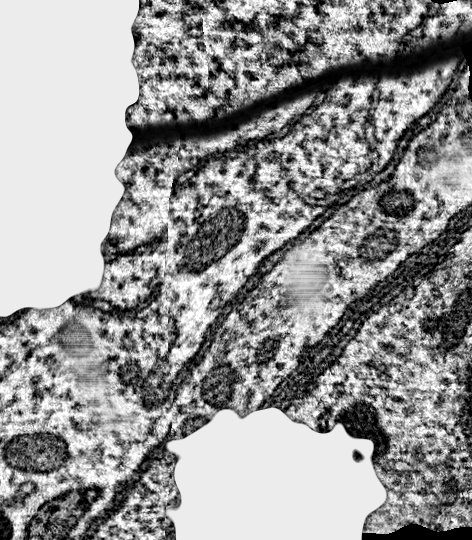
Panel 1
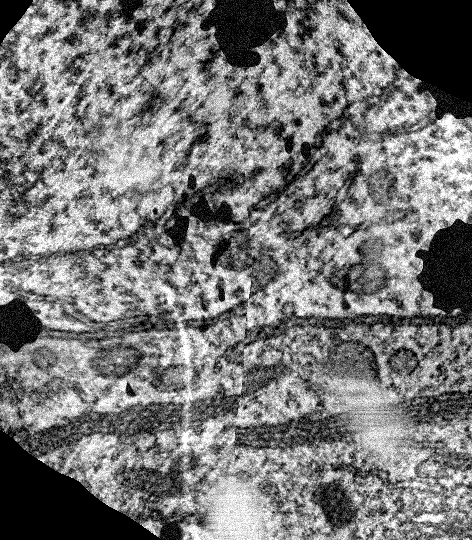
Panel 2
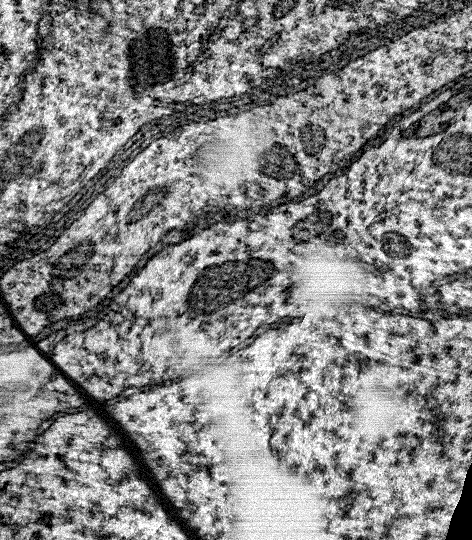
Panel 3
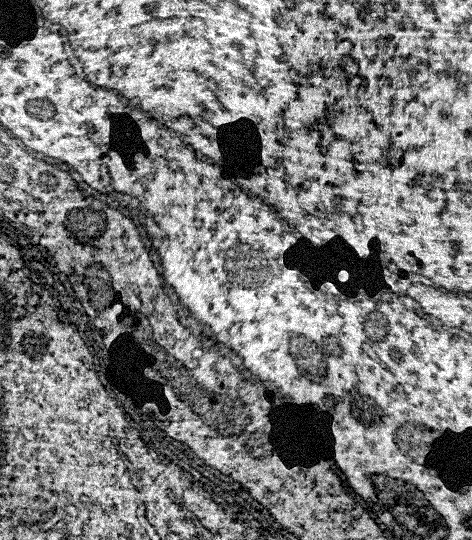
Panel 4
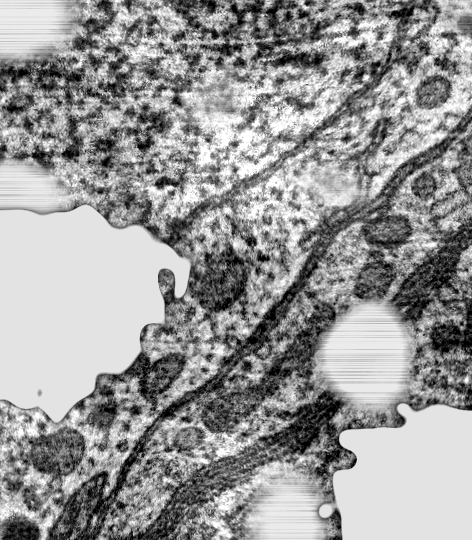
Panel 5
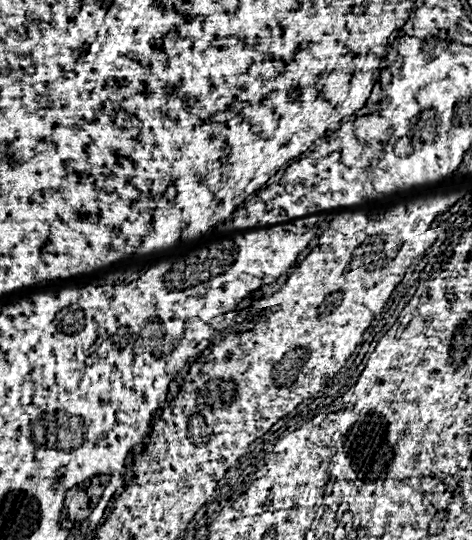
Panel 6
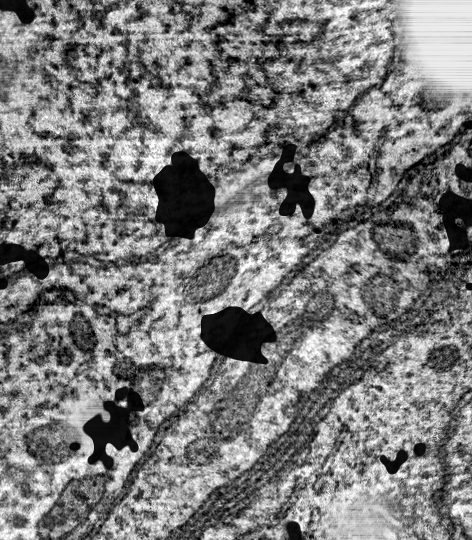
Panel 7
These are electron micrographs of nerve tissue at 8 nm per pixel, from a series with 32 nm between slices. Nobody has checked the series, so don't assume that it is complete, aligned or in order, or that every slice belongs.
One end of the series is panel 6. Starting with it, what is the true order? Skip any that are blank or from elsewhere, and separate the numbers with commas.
6, 3, 1, 2, 5, 4, 7

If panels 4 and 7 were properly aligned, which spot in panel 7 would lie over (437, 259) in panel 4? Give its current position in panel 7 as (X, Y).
(21, 238)

